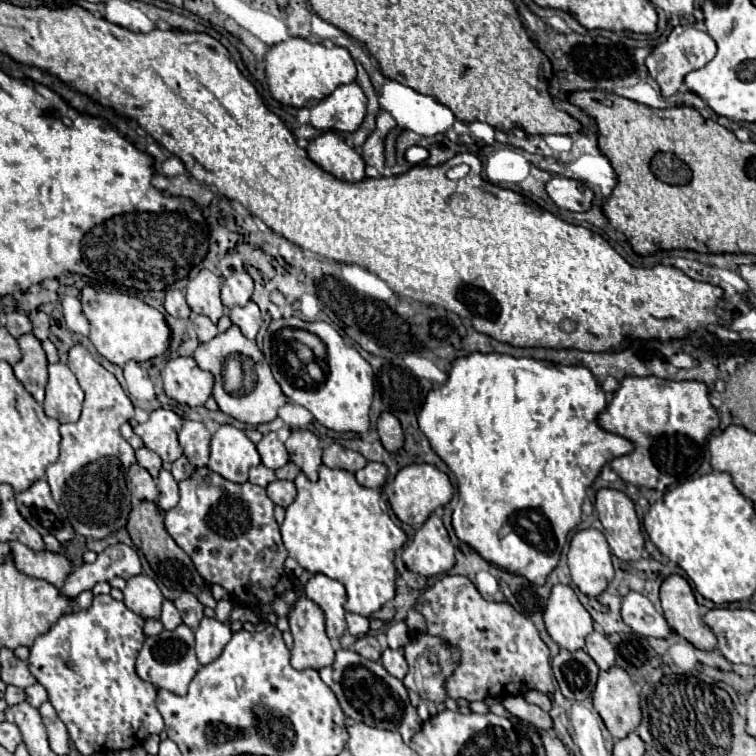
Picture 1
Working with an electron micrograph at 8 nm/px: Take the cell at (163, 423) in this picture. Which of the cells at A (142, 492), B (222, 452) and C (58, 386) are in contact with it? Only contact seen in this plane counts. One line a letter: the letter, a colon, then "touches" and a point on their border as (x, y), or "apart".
A: apart
B: apart
C: apart

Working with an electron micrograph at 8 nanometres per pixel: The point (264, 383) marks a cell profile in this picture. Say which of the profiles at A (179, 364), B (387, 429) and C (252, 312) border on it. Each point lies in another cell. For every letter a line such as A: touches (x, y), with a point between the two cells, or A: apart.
A: touches (205, 370)
B: apart
C: touches (241, 332)

